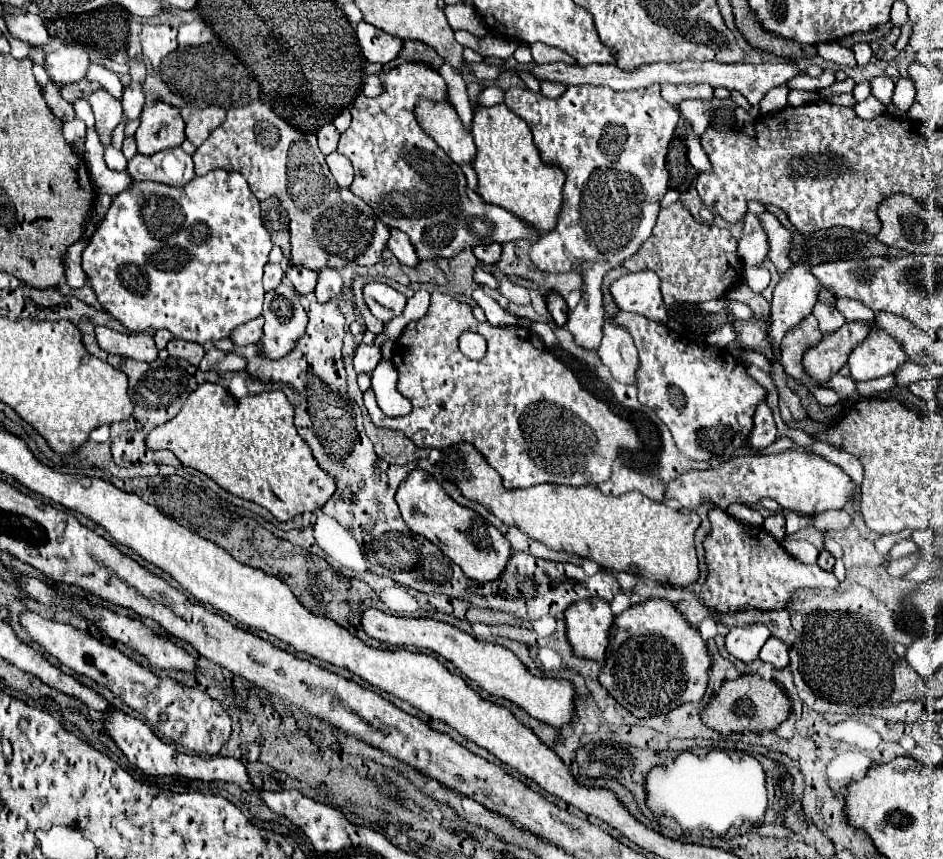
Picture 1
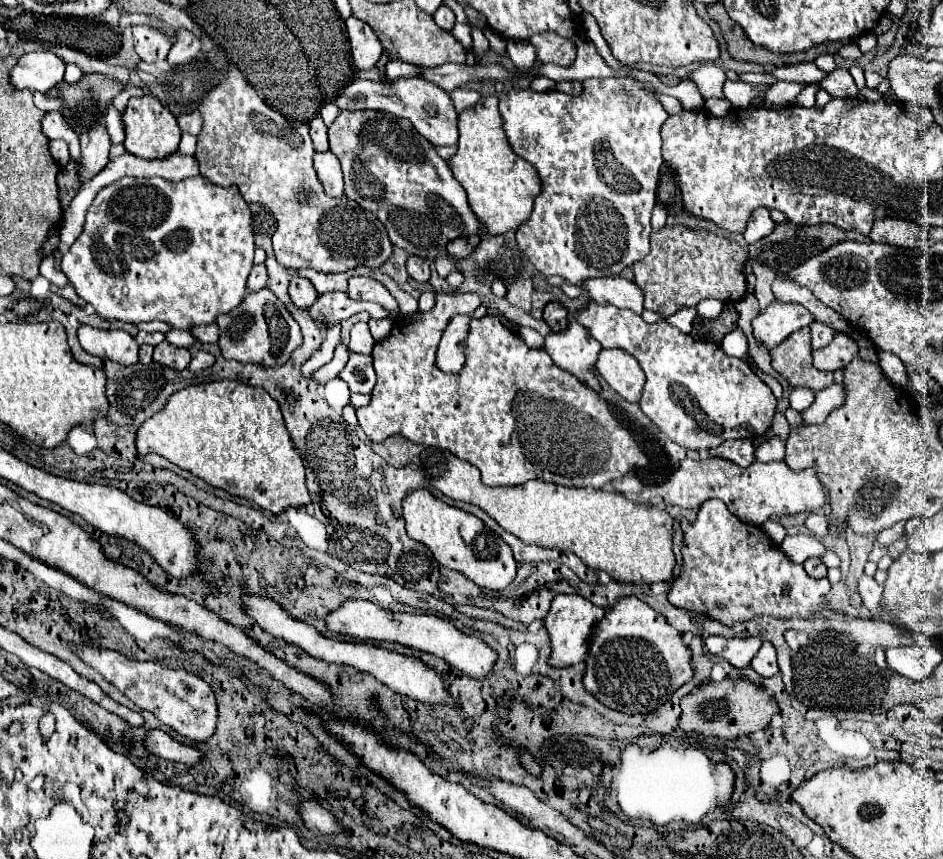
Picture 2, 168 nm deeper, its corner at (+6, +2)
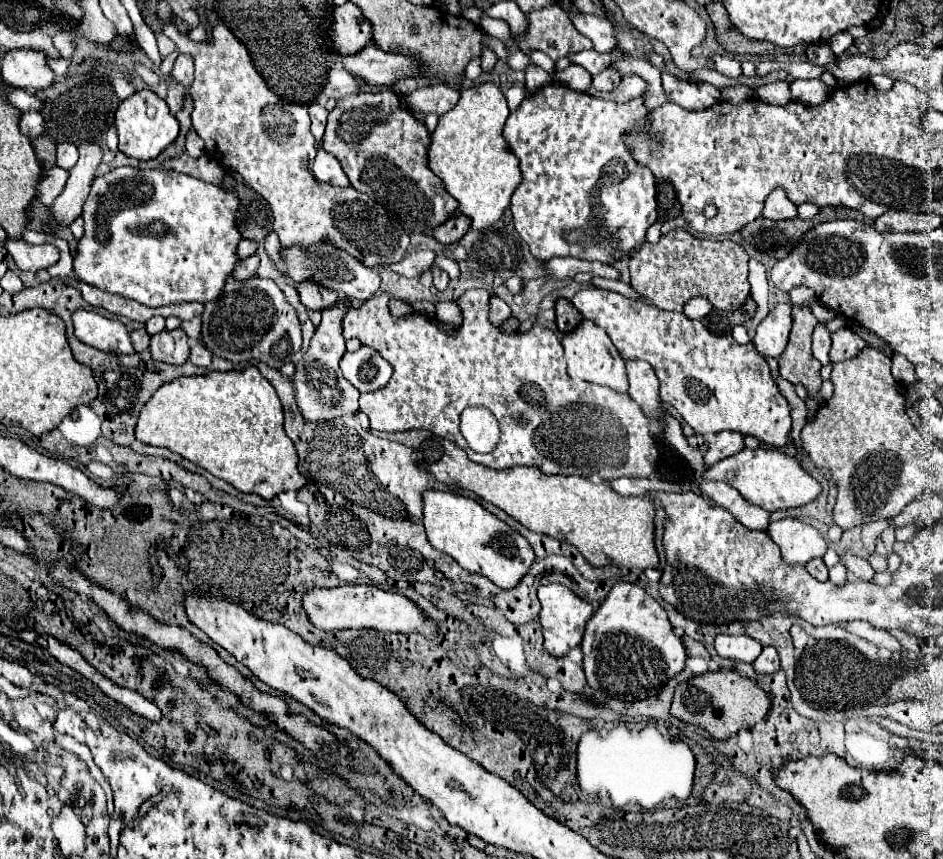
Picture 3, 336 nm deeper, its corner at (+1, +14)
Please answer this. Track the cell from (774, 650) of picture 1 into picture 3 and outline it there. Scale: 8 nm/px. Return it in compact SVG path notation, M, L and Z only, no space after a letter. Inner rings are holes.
M765 646L763 652L759 654L759 658L753 662L753 668L759 672L759 674L775 674L781 664L779 664L779 654L773 646Z

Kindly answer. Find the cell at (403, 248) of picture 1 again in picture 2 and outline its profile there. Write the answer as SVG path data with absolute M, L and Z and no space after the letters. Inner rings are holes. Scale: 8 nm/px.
M408 256L408 260L406 260L406 270L408 270L408 274L410 274L416 282L428 282L428 280L430 280L430 268L428 268L428 262L426 262L424 258Z

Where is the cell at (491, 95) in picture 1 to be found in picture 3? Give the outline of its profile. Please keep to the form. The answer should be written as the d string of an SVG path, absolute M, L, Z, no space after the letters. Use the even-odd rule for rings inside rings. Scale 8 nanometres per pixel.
M433 84L427 88L419 88L399 96L401 108L409 112L423 112L423 114L445 114L449 112L459 100L459 90L447 84Z

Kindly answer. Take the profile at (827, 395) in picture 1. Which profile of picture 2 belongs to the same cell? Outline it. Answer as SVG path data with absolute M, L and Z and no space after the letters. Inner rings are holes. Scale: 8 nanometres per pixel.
M803 387L794 388L788 400L790 400L790 408L804 410L804 408L808 408L814 402L814 392L812 390L806 390Z

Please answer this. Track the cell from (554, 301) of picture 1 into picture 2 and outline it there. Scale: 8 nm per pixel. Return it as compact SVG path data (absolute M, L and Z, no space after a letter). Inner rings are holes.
M548 302L544 306L544 320L554 332L560 332L568 326L568 310L560 302Z

